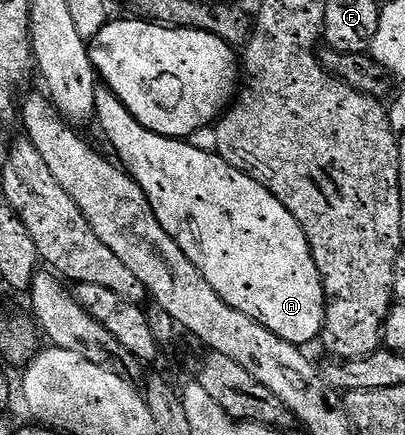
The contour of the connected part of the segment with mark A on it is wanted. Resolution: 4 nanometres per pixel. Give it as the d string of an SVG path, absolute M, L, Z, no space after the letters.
M97 87L94 110L95 123L100 123L101 134L116 151L115 159L145 192L162 229L201 272L202 278L213 287L214 294L218 294L226 306L242 310L246 318L266 326L266 330L278 334L278 338L286 342L305 346L315 336L317 339L324 330L324 287L306 234L290 210L286 210L270 190L256 184L254 178L242 170L227 164L215 151L204 146L195 148L184 138L159 136L157 132L146 130L146 126L136 121L109 88Z

